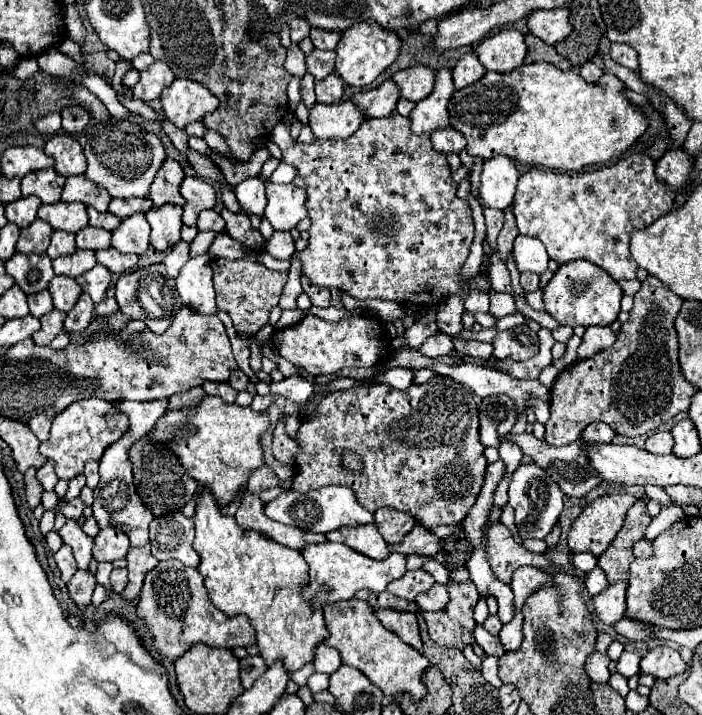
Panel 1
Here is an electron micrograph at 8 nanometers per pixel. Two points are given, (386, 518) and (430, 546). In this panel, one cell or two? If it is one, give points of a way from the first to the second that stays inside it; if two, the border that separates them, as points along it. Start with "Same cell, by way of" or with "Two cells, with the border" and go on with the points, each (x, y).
Two cells, with the border (388, 545), (399, 544), (404, 539), (404, 536), (407, 536), (408, 532), (411, 532), (412, 528), (414, 528), (414, 526), (417, 523)

